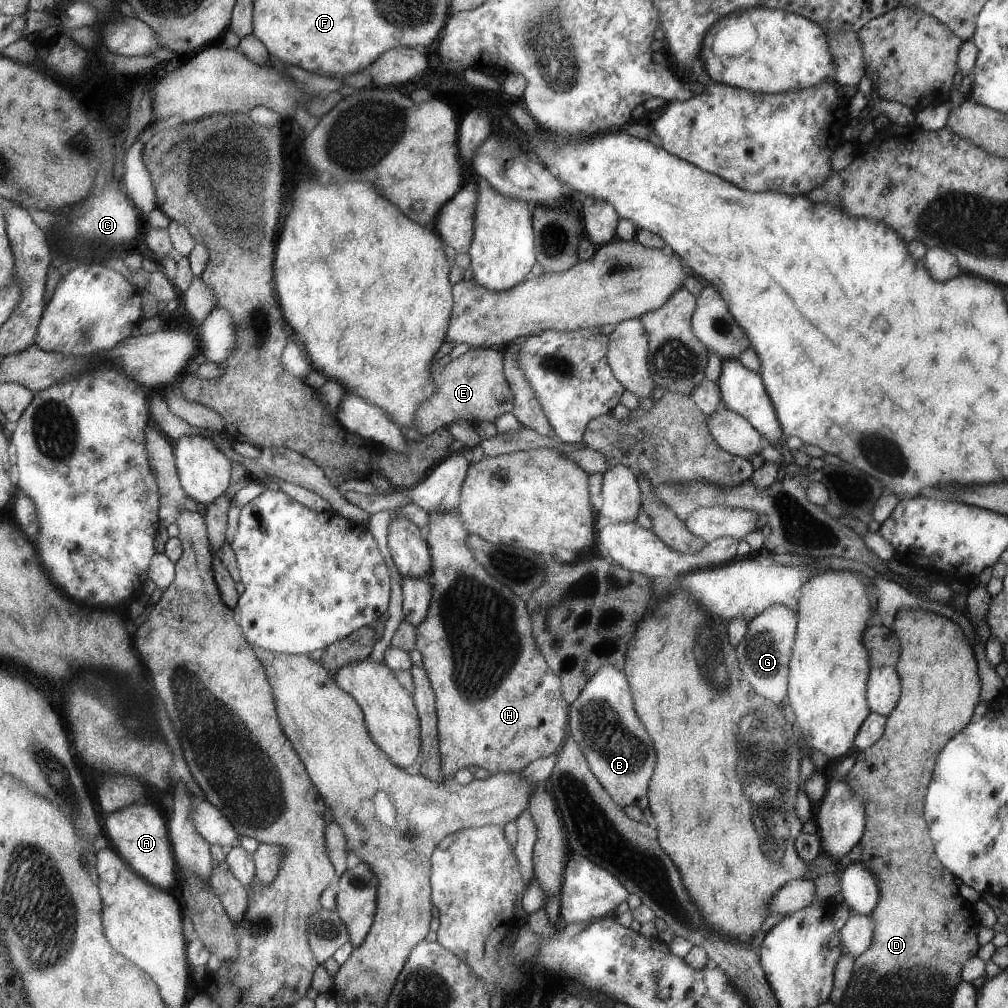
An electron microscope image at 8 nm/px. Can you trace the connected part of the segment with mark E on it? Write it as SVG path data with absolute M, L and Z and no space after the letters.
M470 347L463 355L453 358L446 366L433 365L432 375L437 391L418 408L414 428L425 436L451 426L458 420L496 422L516 406L512 386L505 377L505 357L501 350Z

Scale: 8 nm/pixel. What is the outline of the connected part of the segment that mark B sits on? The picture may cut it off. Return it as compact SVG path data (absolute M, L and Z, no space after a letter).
M614 664L598 668L578 698L569 704L569 735L581 746L594 776L622 808L630 805L648 808L648 784L656 752L634 712L628 680Z

